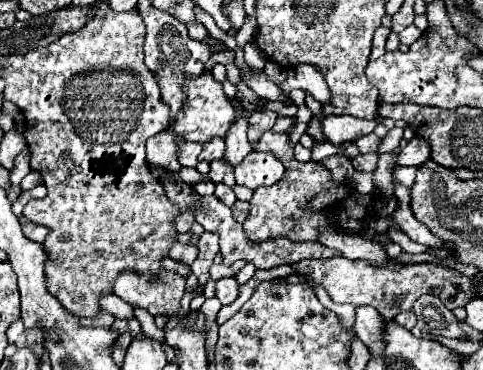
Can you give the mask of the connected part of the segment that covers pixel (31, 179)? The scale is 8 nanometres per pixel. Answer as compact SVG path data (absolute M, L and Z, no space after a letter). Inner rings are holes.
M31 170L21 181L20 186L23 191L30 191L42 182L39 172Z

